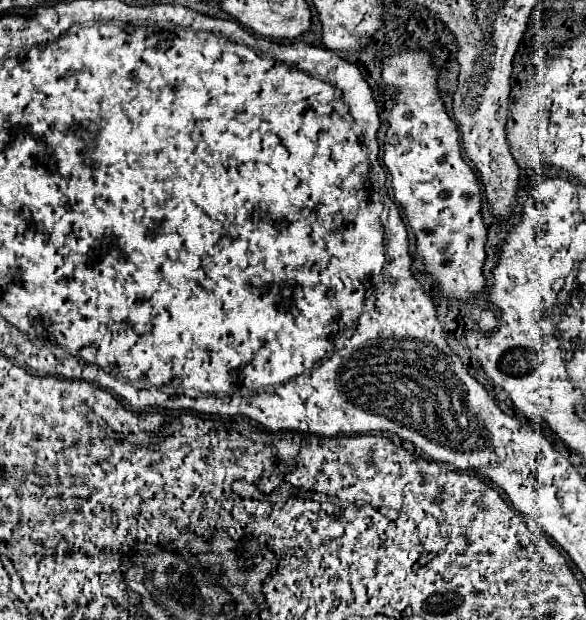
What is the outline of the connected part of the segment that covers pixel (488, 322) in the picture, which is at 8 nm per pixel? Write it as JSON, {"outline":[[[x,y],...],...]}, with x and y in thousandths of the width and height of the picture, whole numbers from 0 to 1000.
{"outline":[[[821,498],[821,511],[814,515],[814,524],[821,531],[841,531],[848,524],[848,511],[838,498]]]}

